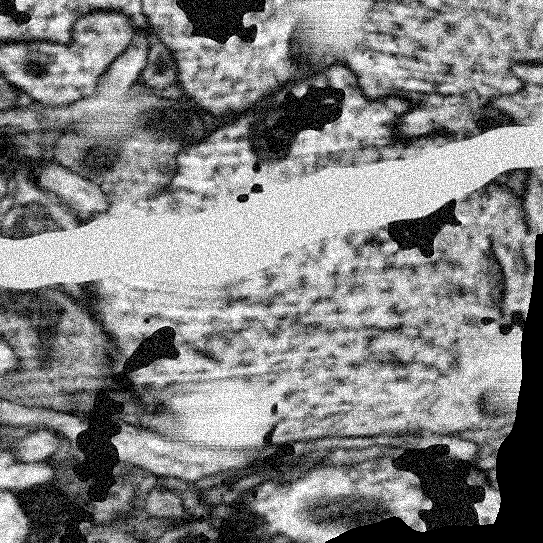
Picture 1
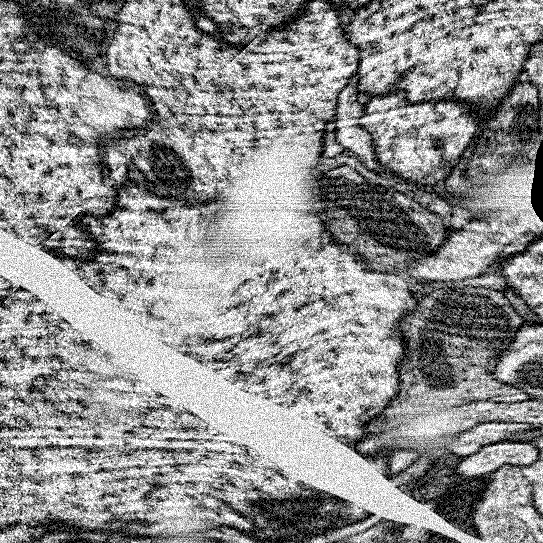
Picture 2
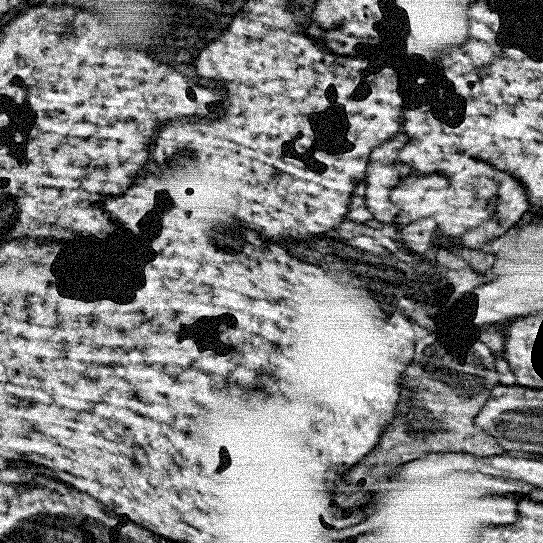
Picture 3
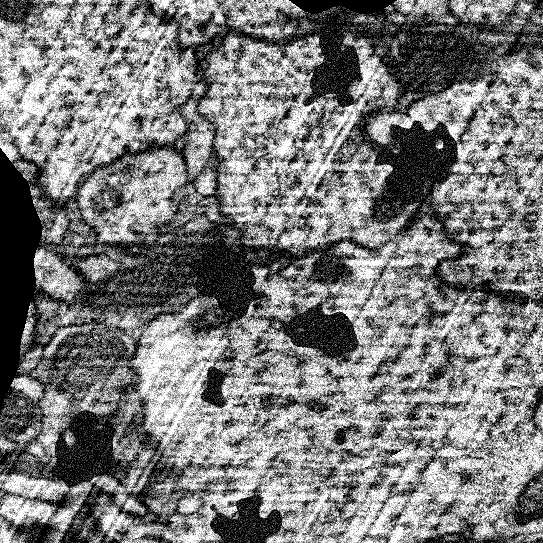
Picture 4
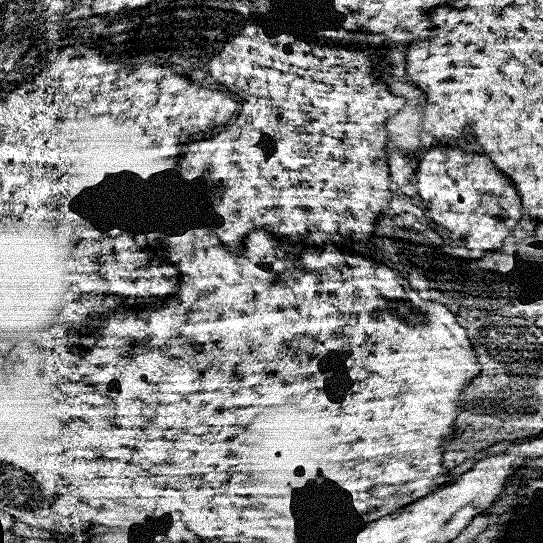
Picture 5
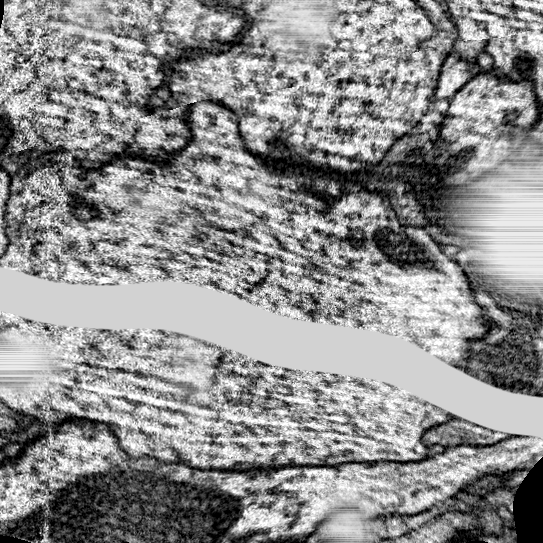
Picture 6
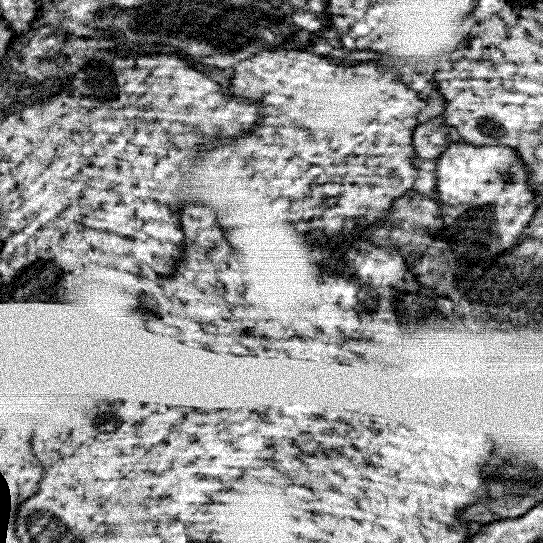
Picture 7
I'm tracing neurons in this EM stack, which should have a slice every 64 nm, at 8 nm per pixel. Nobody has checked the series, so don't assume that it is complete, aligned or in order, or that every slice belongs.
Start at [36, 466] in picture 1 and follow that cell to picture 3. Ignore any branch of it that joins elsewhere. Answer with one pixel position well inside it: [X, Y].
[489, 510]

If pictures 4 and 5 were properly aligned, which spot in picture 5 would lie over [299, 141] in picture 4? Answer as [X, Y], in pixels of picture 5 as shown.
[299, 123]

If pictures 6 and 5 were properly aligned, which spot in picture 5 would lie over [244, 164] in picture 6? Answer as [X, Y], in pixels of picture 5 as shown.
[239, 281]

